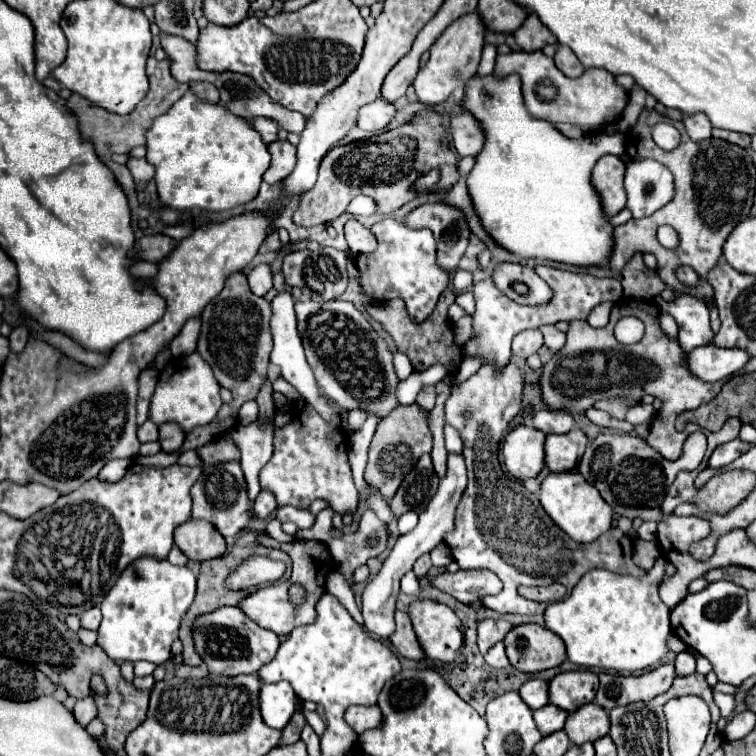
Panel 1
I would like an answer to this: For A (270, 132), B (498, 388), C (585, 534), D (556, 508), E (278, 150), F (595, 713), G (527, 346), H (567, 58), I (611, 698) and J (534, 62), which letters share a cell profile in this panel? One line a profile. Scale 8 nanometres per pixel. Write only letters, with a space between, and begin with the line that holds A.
A
B
C D
E
F
G
H
I
J

